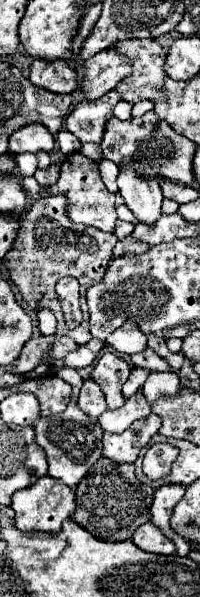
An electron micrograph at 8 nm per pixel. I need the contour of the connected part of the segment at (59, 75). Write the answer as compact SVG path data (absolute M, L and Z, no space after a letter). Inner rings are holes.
M34 59L30 67L30 81L52 93L72 93L78 87L76 71L64 59Z

